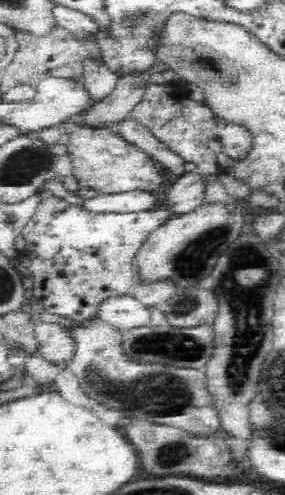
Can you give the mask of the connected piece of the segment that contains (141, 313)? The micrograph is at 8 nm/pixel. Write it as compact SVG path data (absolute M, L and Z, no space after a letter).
M132 293L112 298L102 304L99 319L118 331L150 326L152 313L147 305L140 303Z

